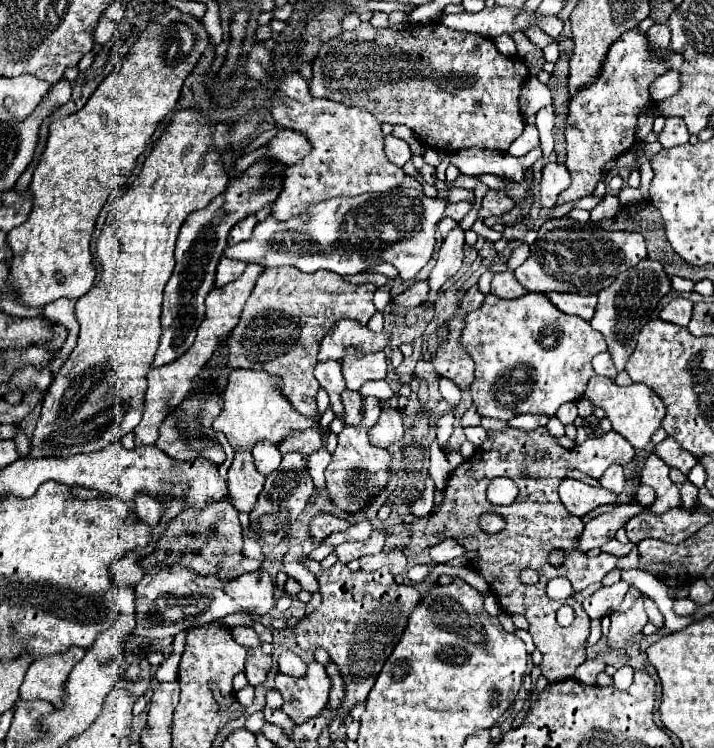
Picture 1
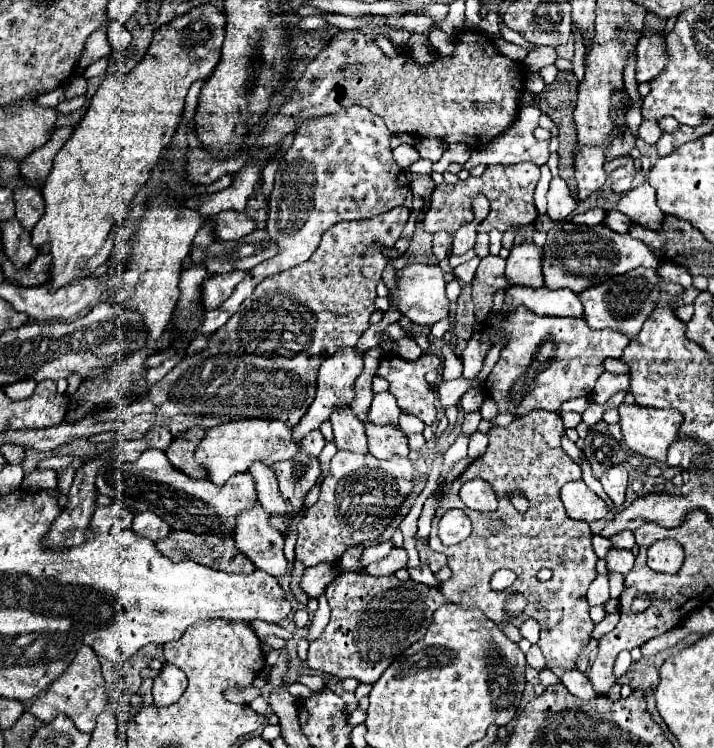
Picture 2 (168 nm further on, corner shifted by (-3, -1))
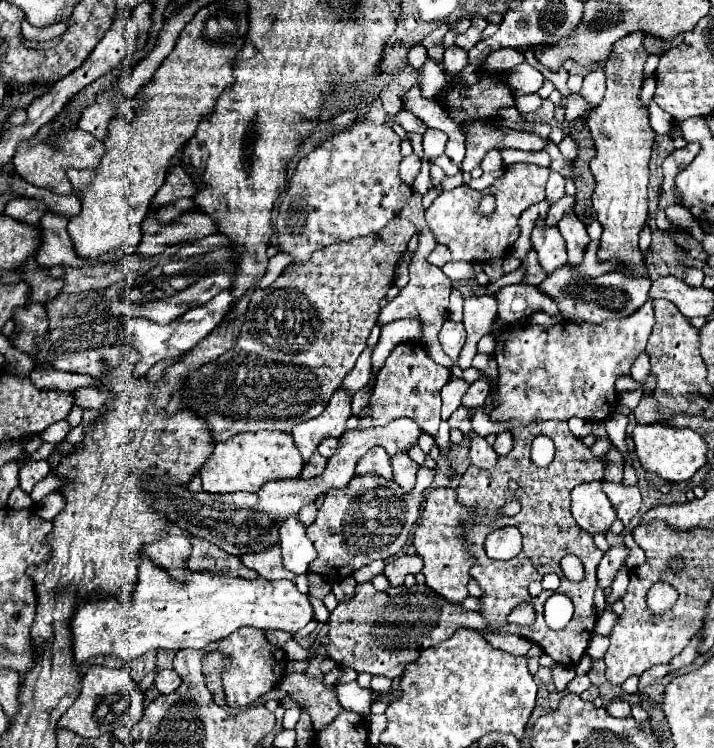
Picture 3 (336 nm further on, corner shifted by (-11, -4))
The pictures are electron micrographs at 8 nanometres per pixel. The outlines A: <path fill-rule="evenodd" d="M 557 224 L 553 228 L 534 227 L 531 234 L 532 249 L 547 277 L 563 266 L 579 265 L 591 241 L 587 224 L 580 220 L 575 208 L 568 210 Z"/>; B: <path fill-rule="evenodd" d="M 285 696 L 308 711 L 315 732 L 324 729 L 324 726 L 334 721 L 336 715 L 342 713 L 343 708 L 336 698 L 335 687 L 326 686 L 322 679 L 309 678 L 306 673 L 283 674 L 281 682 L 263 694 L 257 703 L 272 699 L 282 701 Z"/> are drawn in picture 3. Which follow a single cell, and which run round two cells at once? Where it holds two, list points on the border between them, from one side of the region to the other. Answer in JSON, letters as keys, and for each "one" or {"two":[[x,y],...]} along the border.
{"A":{"two":[[557,226],[567,251],[567,264]]},"B":"one"}

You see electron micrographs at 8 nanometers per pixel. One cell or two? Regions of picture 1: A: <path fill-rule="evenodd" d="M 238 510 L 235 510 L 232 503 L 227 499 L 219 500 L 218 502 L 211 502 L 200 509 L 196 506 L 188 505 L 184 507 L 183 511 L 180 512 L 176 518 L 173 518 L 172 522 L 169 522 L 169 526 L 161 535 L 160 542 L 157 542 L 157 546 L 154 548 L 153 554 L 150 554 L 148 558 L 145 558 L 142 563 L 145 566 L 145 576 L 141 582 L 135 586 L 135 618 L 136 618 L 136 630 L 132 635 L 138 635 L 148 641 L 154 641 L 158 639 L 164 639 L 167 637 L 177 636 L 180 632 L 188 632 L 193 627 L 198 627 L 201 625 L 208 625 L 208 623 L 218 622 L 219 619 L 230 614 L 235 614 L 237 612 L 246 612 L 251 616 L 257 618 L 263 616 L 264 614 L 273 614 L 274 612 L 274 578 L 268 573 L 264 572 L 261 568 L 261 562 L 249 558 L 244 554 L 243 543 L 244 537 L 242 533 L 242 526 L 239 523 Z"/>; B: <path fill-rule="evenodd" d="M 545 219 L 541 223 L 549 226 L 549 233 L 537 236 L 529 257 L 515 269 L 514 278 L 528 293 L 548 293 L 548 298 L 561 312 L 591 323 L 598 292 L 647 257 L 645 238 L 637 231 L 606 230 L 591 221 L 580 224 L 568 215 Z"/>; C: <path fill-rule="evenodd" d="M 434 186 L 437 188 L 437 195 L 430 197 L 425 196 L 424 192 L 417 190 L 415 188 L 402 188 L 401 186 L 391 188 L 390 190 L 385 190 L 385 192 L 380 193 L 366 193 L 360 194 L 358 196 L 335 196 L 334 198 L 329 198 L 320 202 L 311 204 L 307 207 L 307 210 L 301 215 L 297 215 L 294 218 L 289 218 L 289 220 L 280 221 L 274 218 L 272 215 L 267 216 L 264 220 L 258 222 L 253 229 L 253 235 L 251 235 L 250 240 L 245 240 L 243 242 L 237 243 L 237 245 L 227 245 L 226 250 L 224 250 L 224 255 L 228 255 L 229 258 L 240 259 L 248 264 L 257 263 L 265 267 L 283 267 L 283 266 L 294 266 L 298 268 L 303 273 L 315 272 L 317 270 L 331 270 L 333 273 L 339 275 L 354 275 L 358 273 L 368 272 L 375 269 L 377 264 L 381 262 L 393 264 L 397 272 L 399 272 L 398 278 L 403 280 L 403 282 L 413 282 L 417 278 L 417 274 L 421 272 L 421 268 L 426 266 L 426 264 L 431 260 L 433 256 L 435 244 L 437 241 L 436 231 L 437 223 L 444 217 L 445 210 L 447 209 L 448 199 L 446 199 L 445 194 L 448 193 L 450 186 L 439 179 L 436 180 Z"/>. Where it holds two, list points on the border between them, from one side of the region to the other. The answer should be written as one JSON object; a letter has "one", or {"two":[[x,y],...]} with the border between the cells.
{"A":{"two":[[145,569],[181,566],[201,575],[213,575],[221,580],[260,569]]},"B":{"two":[[548,293],[550,291],[582,294],[597,293]]},"C":"one"}

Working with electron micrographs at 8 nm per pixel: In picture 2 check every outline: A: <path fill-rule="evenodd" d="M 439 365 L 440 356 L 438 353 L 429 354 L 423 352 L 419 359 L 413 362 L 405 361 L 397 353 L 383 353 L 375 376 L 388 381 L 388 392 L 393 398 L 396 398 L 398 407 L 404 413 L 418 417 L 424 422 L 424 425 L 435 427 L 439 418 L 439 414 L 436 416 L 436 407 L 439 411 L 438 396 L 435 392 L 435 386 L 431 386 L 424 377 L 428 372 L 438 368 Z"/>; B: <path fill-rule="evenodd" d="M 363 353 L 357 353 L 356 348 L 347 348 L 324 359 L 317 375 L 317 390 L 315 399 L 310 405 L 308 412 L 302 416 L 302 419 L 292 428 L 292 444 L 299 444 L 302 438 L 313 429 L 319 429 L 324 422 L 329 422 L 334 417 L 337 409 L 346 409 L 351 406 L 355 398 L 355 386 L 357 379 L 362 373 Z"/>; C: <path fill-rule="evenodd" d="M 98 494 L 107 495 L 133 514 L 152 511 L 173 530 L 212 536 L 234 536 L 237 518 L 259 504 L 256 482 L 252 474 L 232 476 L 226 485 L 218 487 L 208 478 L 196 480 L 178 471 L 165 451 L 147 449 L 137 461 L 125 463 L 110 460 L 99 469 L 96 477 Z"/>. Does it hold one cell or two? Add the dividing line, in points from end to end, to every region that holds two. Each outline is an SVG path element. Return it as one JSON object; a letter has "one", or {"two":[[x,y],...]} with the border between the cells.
{"A":"one","B":"one","C":"one"}

